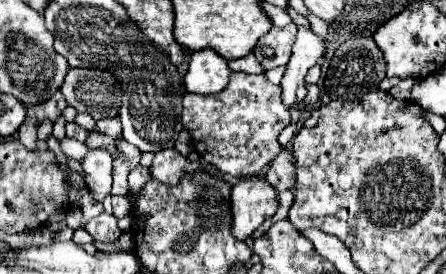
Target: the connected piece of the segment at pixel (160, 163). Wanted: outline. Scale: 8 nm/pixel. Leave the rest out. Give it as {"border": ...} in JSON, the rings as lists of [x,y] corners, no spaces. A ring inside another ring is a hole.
{"border":[[[164,148],[154,154],[154,160],[150,164],[150,174],[152,178],[174,186],[180,182],[184,174],[200,168],[202,168],[200,162],[188,162],[176,148]]]}

